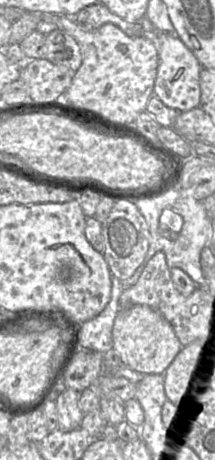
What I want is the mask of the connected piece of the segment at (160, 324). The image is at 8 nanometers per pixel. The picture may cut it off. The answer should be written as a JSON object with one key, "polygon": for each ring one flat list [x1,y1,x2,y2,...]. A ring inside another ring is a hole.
{"polygon":[[133,305,118,312,112,343,112,350,122,364,144,375,163,374,183,348,171,324,147,305]]}

